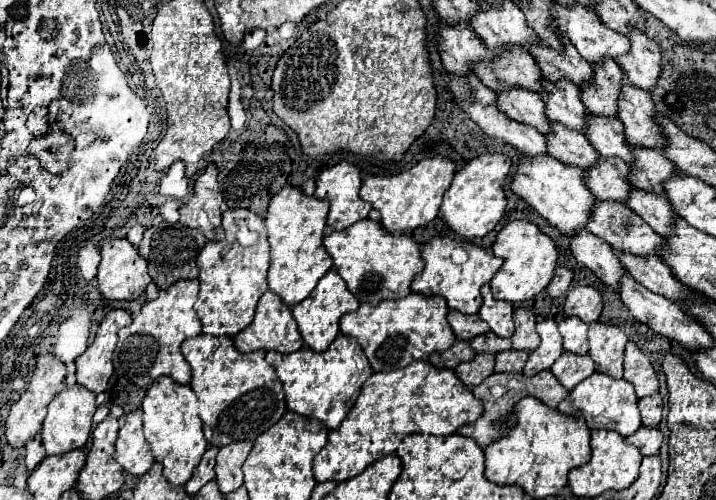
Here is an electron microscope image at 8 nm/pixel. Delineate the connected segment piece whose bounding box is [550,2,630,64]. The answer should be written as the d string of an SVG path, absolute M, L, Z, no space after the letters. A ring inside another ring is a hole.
M554 2L550 12L558 24L558 30L590 64L600 62L604 56L616 58L618 54L626 54L626 50L630 50L630 40L624 34L602 26L594 10L588 10L580 4L566 6Z

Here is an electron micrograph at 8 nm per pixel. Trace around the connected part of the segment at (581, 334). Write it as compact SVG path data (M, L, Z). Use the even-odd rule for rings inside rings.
M566 318L560 322L560 334L564 338L564 350L574 354L586 354L588 352L588 324L580 318Z

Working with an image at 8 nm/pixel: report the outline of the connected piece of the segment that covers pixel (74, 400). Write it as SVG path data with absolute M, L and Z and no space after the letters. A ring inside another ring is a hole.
M72 386L62 390L48 406L48 416L44 420L44 428L42 428L42 446L46 450L46 456L54 456L54 454L64 454L76 448L84 448L90 432L92 432L92 416L96 412L96 404L94 404L94 394L90 394L88 390L82 390L82 386Z

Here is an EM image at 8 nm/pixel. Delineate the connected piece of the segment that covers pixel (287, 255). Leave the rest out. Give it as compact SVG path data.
M284 186L278 192L266 212L266 234L270 244L270 268L268 268L268 288L286 302L294 306L308 298L318 280L332 268L332 262L322 246L326 228L328 202L314 196L304 196L294 186Z

